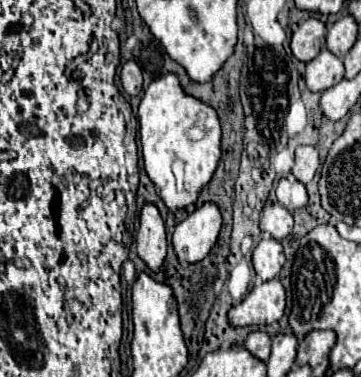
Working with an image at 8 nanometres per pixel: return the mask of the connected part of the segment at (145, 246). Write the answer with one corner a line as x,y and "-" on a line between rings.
145,205
141,211
141,227
137,233
137,255
149,271
157,273
167,253
167,235
163,219
155,205

